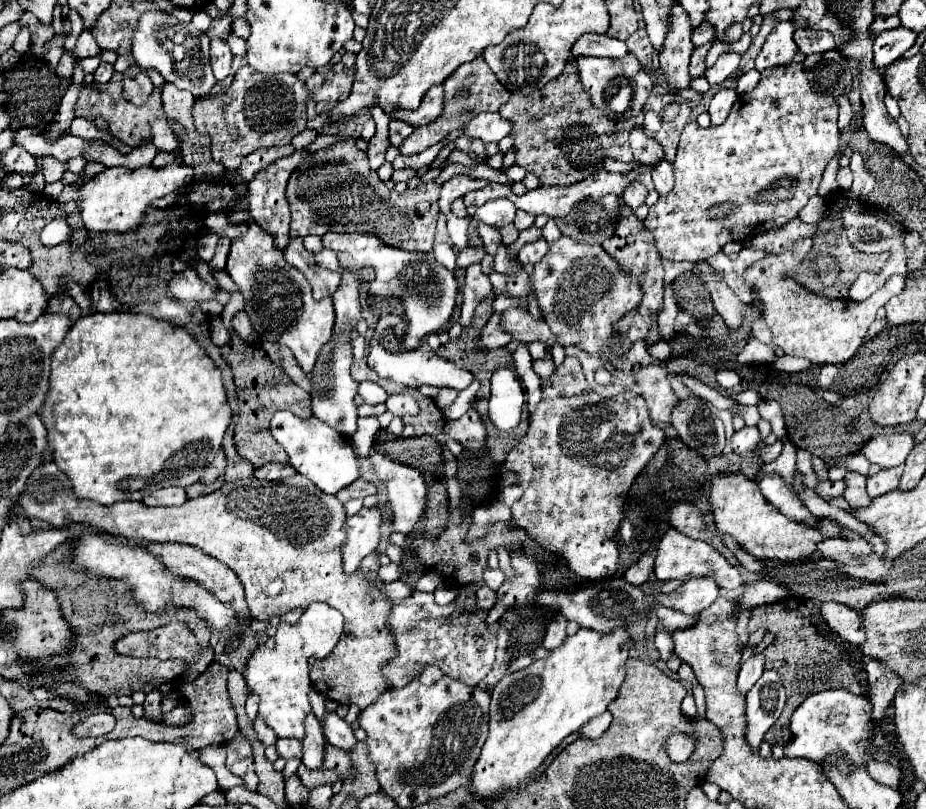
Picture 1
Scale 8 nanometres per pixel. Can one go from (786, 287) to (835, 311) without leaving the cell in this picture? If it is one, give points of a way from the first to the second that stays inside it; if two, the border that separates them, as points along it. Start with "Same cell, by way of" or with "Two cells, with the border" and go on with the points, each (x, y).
Same cell, by way of (788, 325)

